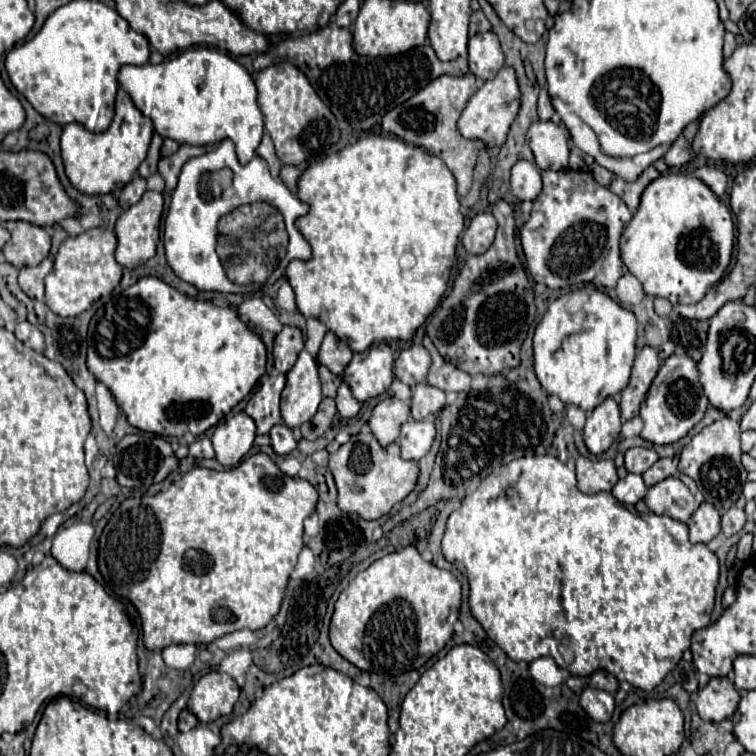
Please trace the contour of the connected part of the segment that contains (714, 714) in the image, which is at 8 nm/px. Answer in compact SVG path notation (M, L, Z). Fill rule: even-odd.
M714 677L708 681L704 689L698 691L696 707L698 715L704 721L724 721L732 717L740 701L740 693L736 691L734 683L728 677Z

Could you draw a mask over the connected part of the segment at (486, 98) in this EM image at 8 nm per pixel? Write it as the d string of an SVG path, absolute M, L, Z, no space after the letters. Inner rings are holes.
M502 67L494 79L484 81L484 85L470 97L458 119L458 131L466 139L480 139L488 147L500 147L506 141L508 129L520 111L520 87L516 71L512 67Z

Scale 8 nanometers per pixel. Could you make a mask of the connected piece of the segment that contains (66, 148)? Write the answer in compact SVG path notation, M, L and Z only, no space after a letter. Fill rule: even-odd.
M120 87L116 97L116 115L112 119L112 125L106 131L90 133L80 123L68 123L64 127L62 159L64 159L64 167L66 167L66 175L70 183L78 191L88 195L118 193L118 189L136 175L138 165L144 161L152 133L154 133L152 121L134 107L128 93Z

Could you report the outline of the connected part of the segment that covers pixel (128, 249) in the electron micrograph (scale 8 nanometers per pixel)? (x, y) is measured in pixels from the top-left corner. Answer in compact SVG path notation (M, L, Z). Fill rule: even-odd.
M146 191L144 197L132 205L130 209L122 211L118 221L116 221L116 239L118 239L118 247L116 247L116 261L126 267L126 269L134 269L138 265L142 265L144 261L152 259L156 255L156 245L158 245L158 235L160 235L160 219L162 219L162 195L156 191Z

